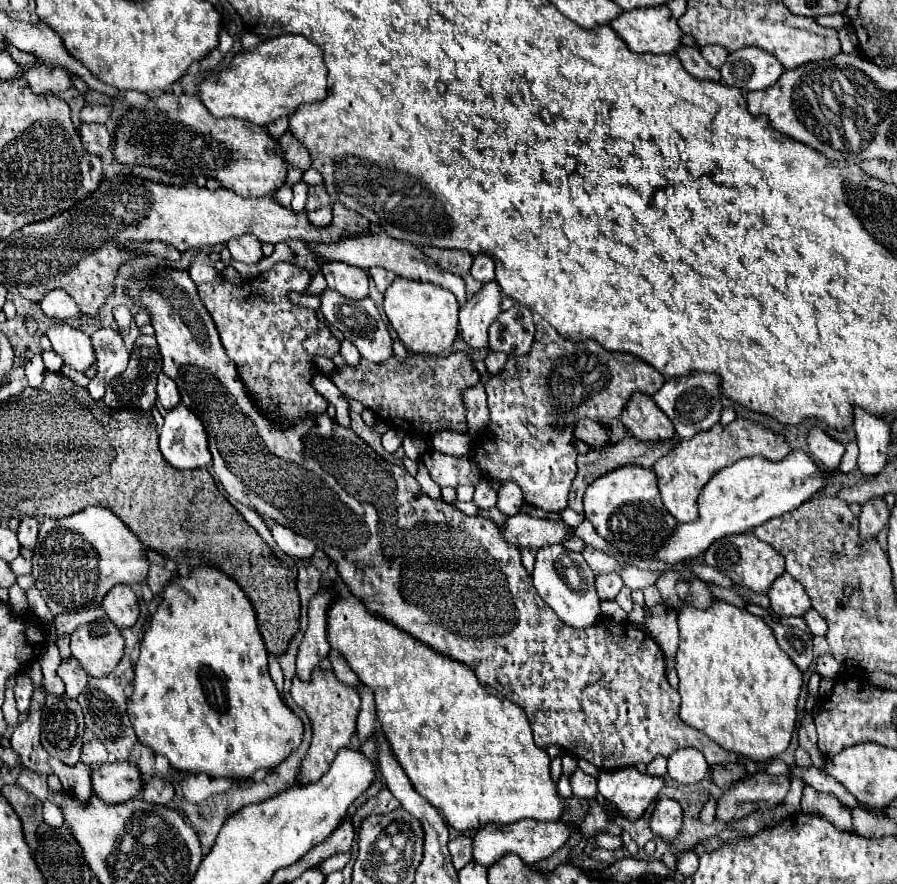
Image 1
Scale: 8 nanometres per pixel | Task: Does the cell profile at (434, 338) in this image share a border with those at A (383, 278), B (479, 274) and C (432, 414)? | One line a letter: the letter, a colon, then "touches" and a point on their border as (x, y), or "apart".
A: touches (389, 286)
B: apart
C: touches (422, 354)

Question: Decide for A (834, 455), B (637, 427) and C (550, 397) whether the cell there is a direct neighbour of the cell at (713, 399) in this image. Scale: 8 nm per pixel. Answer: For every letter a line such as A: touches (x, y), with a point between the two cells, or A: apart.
A: apart
B: touches (665, 415)
C: touches (660, 387)

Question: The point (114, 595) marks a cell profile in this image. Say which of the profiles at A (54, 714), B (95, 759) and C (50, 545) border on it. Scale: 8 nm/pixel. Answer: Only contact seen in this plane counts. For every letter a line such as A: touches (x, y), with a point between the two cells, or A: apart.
A: apart
B: apart
C: touches (112, 588)

